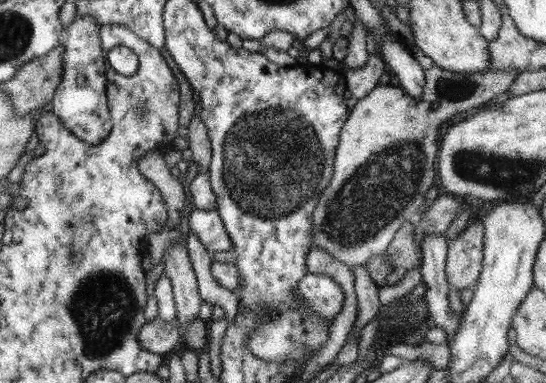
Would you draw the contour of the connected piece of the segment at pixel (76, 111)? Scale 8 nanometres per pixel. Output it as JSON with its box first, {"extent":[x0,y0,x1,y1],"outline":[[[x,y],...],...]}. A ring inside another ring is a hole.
{"extent":[51,16,112,145],"outline":[[[79,16],[69,26],[67,40],[63,43],[64,51],[62,56],[62,81],[57,87],[52,98],[53,109],[51,112],[58,116],[58,120],[67,131],[70,131],[77,139],[89,145],[99,145],[106,140],[112,130],[112,120],[106,99],[106,55],[102,49],[100,39],[100,26],[90,16]]]}

